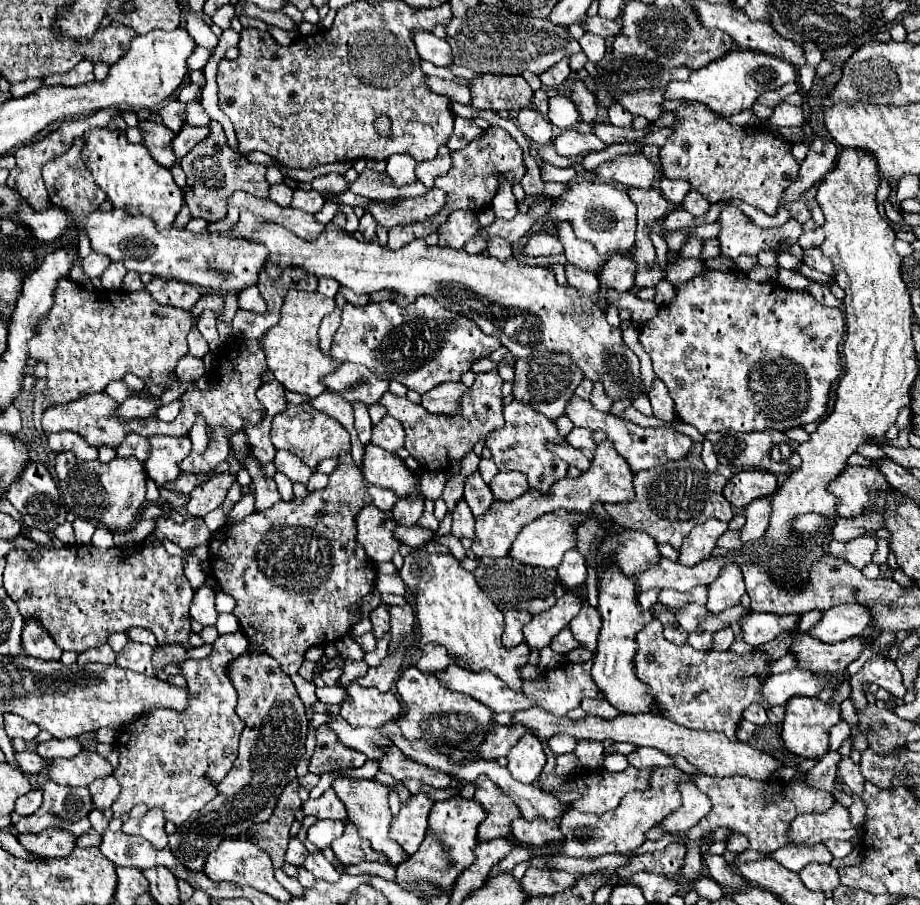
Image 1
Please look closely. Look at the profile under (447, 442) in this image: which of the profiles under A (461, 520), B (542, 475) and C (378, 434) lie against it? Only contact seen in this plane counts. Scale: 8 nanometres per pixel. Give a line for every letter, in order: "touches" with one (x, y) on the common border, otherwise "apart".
A: apart
B: touches (498, 427)
C: touches (401, 425)

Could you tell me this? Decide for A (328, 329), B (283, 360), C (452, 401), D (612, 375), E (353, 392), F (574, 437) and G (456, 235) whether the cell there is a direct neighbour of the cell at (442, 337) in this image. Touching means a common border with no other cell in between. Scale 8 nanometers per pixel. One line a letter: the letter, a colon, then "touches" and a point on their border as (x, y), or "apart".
A: touches (337, 328)
B: touches (334, 358)
C: touches (440, 383)
D: touches (461, 315)
E: touches (367, 369)
F: apart
G: apart

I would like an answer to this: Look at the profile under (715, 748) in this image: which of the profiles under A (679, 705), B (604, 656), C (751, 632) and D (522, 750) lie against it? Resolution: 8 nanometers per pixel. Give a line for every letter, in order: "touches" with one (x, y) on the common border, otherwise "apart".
A: touches (693, 728)
B: touches (637, 713)
C: apart
D: touches (537, 737)

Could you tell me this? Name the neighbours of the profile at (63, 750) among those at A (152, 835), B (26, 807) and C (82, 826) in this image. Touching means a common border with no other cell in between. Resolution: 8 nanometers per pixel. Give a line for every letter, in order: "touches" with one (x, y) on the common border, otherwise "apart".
A: apart
B: apart
C: apart

